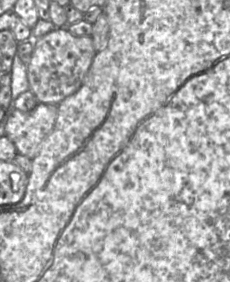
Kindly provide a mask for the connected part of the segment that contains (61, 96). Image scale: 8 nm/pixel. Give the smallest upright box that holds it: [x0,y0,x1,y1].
[27,27,97,104]

